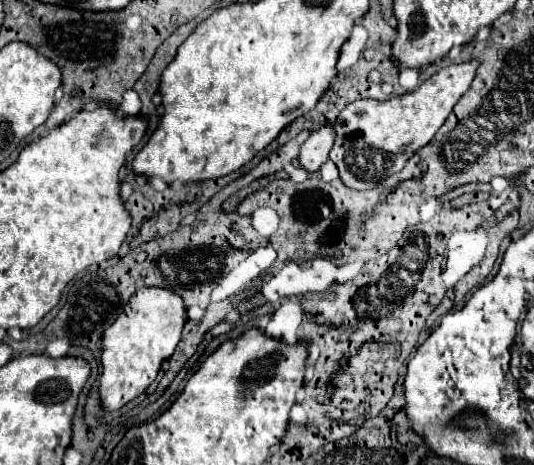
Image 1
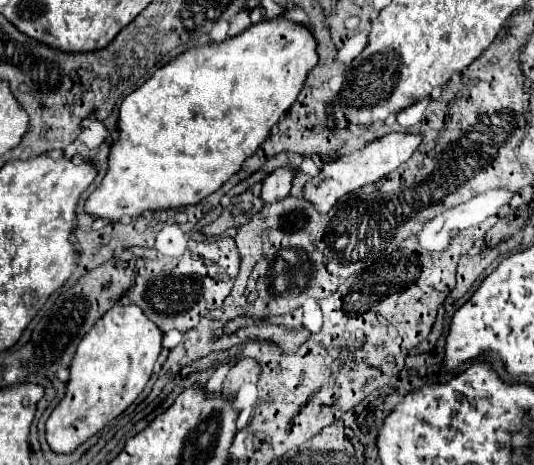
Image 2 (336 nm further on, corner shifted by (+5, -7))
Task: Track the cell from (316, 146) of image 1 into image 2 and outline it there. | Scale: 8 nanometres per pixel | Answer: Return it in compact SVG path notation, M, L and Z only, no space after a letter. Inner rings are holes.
M289 164L277 168L275 172L271 172L263 180L263 190L261 190L263 202L277 202L277 200L289 196L295 174L297 174L297 170L293 166L289 166Z

